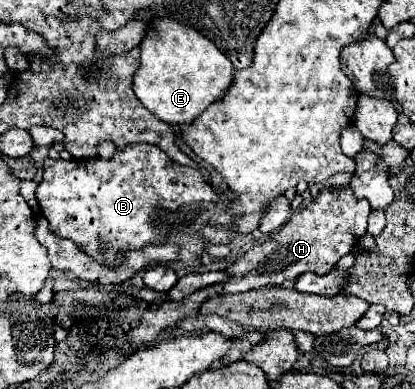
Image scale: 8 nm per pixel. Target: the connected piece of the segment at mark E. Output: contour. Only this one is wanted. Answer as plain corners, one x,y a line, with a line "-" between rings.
153,19
139,45
141,65
133,75
137,99
169,125
191,123
231,85
231,61
201,33
173,19

